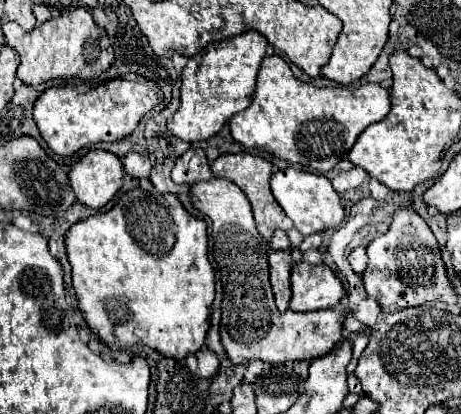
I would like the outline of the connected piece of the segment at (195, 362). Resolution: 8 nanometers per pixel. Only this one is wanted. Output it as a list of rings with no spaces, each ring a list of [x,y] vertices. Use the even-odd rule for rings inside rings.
[[[202,349],[202,351],[194,353],[194,355],[188,355],[188,357],[184,359],[184,365],[186,365],[192,373],[196,373],[200,379],[212,379],[212,377],[218,373],[220,361],[218,361],[218,357],[216,357],[212,351]]]

